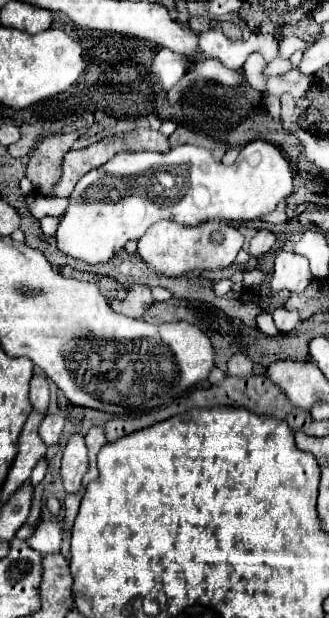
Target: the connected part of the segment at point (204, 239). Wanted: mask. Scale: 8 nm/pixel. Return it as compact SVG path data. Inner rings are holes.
M160 221L152 225L144 233L144 237L138 239L138 255L154 273L178 277L194 269L214 271L230 267L242 245L244 245L244 235L226 223L208 221L196 227L182 227L172 221Z

